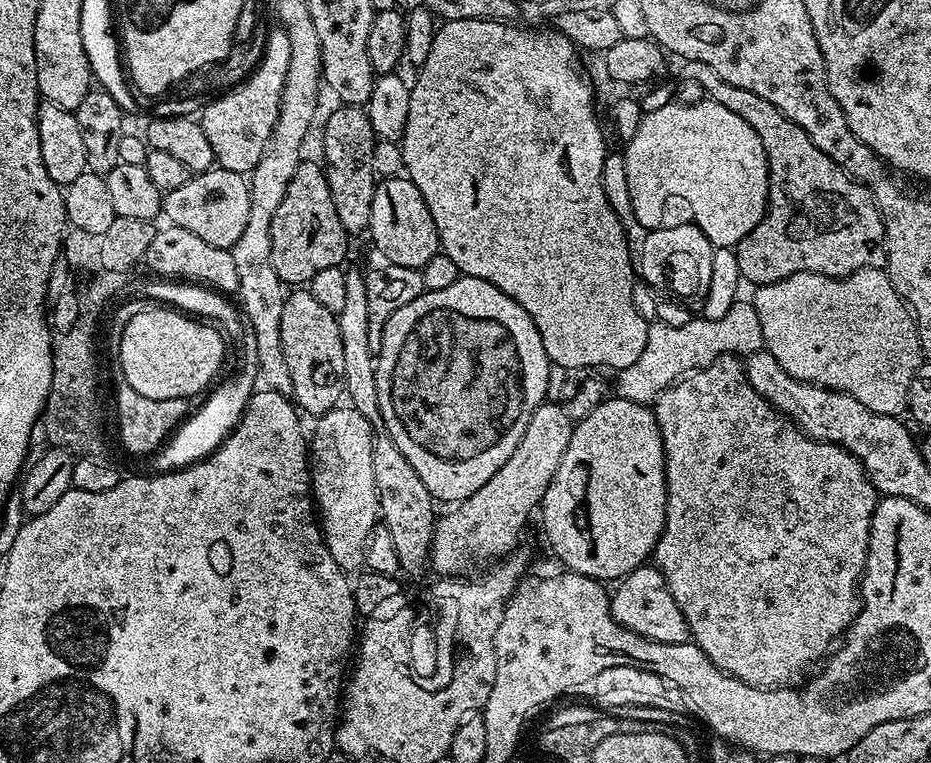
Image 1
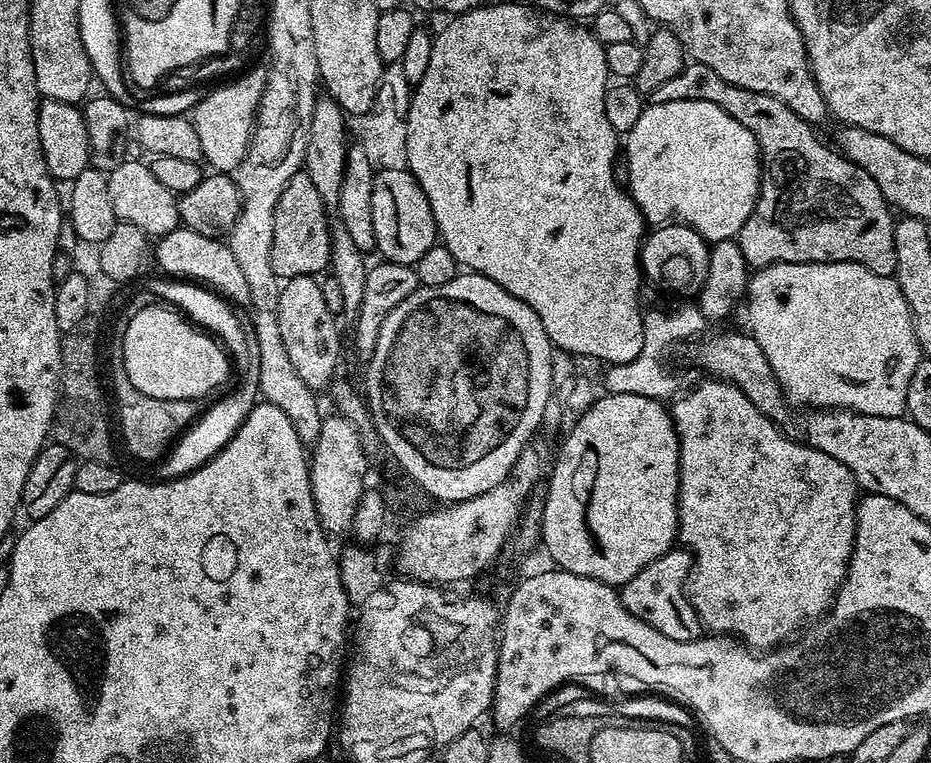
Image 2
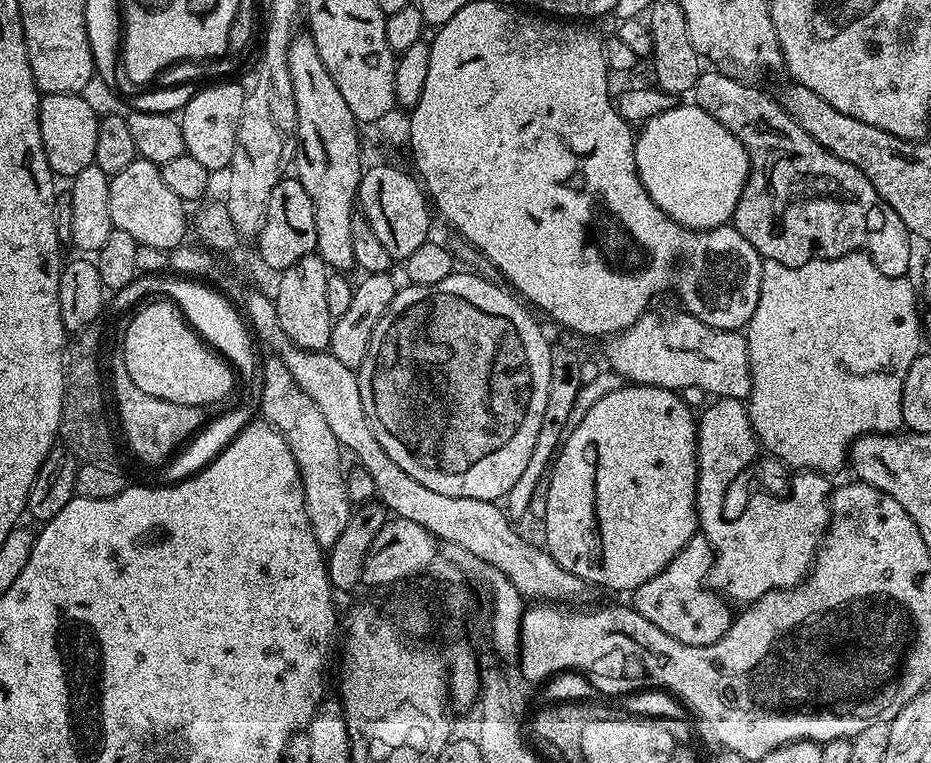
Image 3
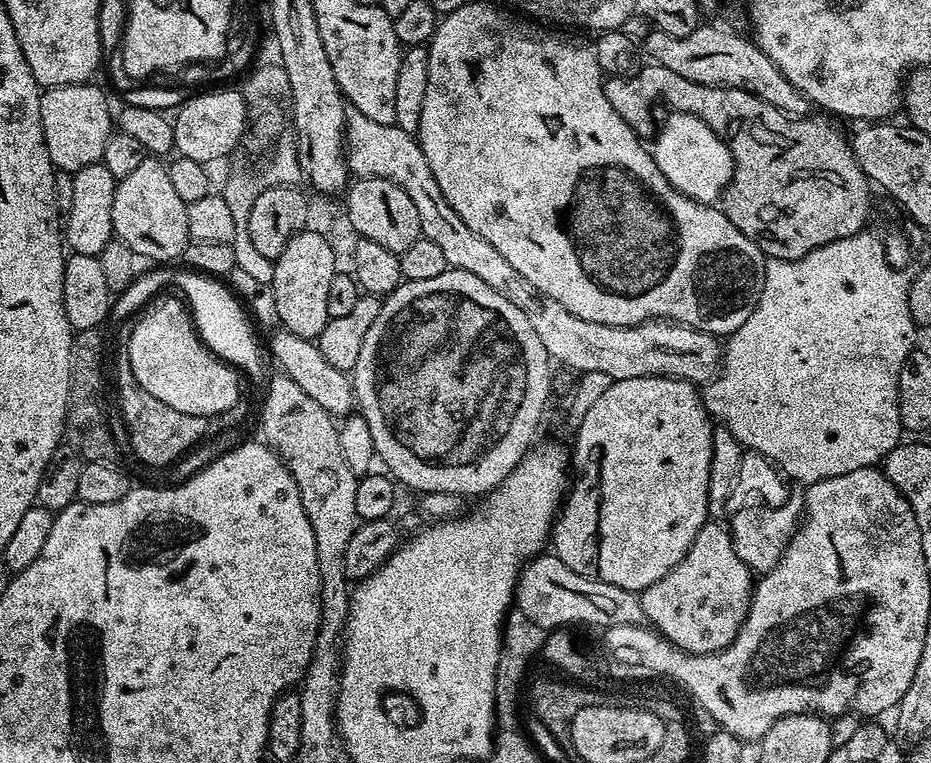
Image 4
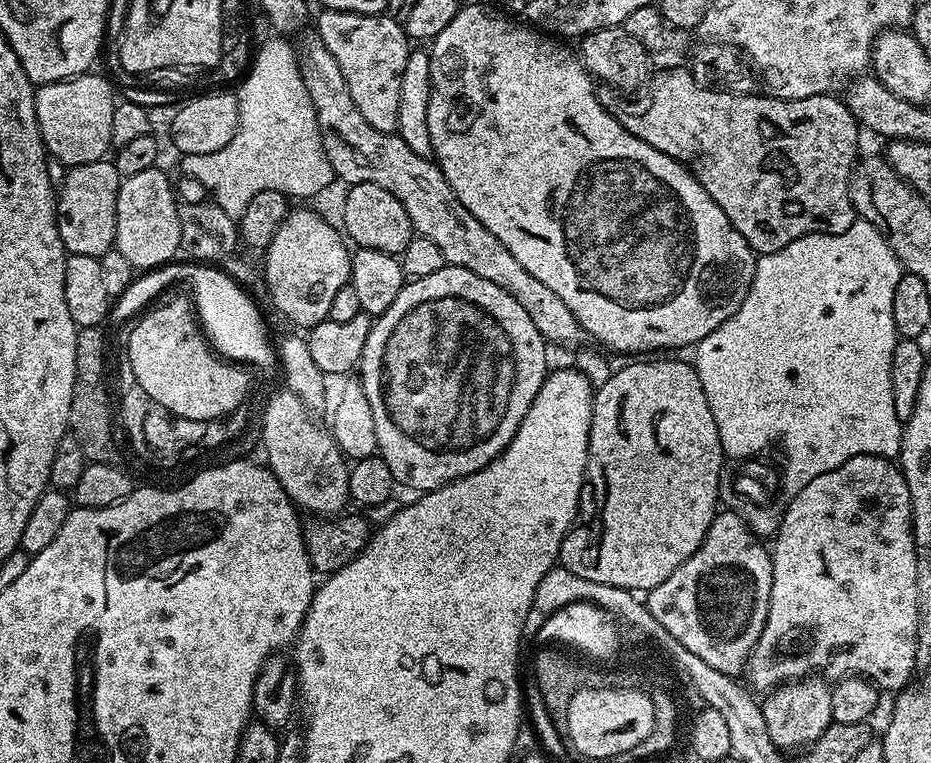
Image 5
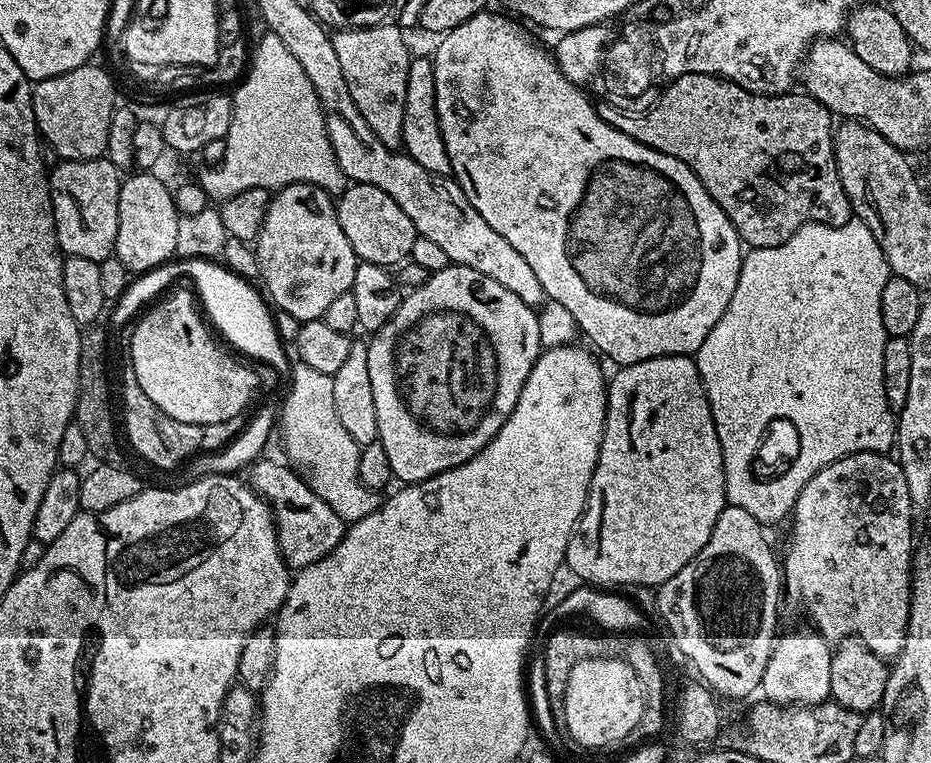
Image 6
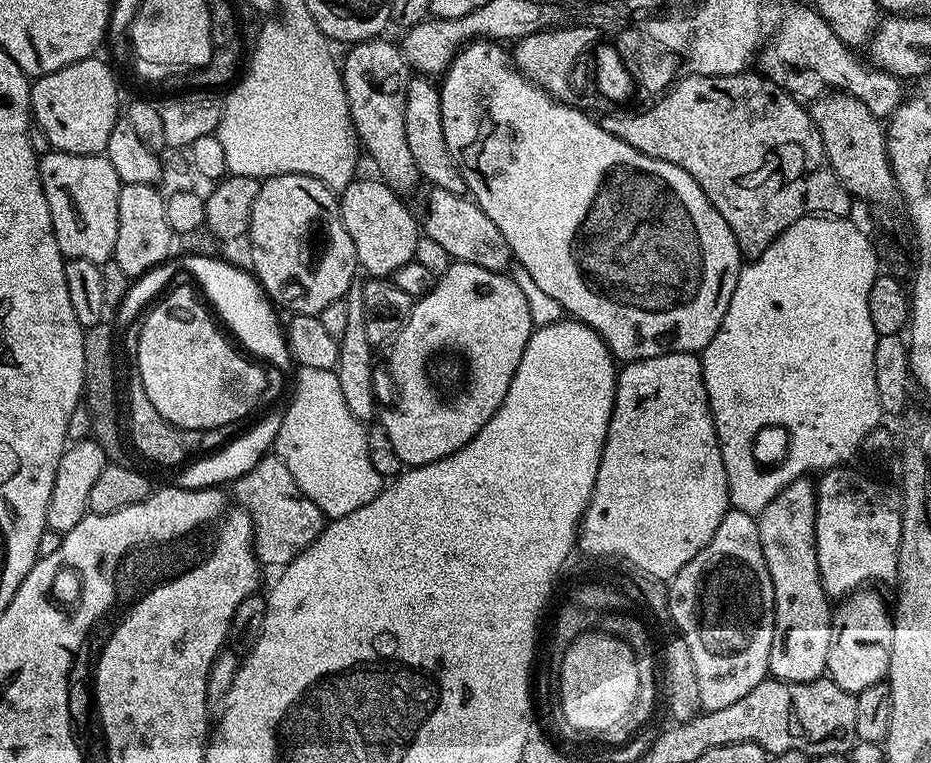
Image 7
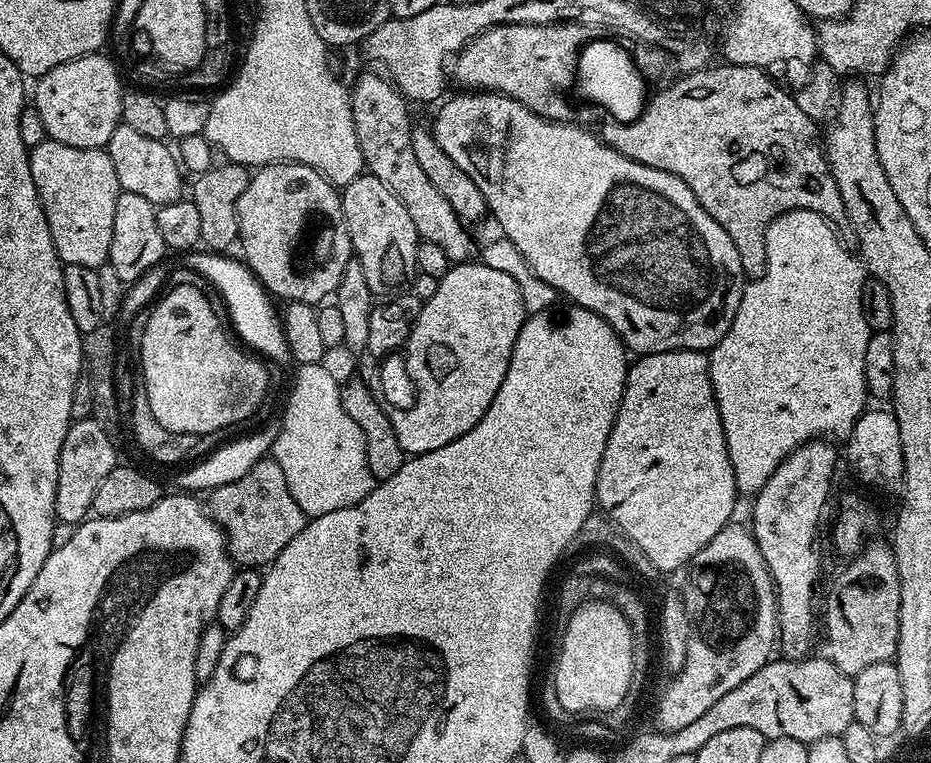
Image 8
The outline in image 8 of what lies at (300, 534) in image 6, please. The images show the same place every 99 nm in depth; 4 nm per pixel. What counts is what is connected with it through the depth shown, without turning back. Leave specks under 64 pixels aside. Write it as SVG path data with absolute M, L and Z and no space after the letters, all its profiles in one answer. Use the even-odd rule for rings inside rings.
M271 458L258 461L248 474L242 476L236 482L209 491L206 498L208 515L215 520L218 527L224 529L224 536L228 539L228 555L232 558L233 565L244 570L260 570L272 564L282 549L293 540L306 523L306 517L302 506L294 502L294 494L290 494L290 486L286 486L286 474L282 474L282 466Z

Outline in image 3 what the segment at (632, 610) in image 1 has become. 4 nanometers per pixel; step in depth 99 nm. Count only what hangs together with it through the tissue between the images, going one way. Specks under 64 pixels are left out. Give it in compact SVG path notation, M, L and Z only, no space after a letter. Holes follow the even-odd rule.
M702 534L694 535L658 575L650 578L650 582L642 582L642 586L638 586L635 592L631 593L631 607L635 608L638 614L642 614L642 618L654 622L654 626L658 626L658 630L670 634L670 638L674 638L678 642L690 646L710 646L710 642L718 642L718 638L722 638L722 634L726 634L726 630L730 630L734 619L734 612L731 612L733 609L730 607L729 601L721 593L706 586L706 577L711 569L712 547L710 542Z

